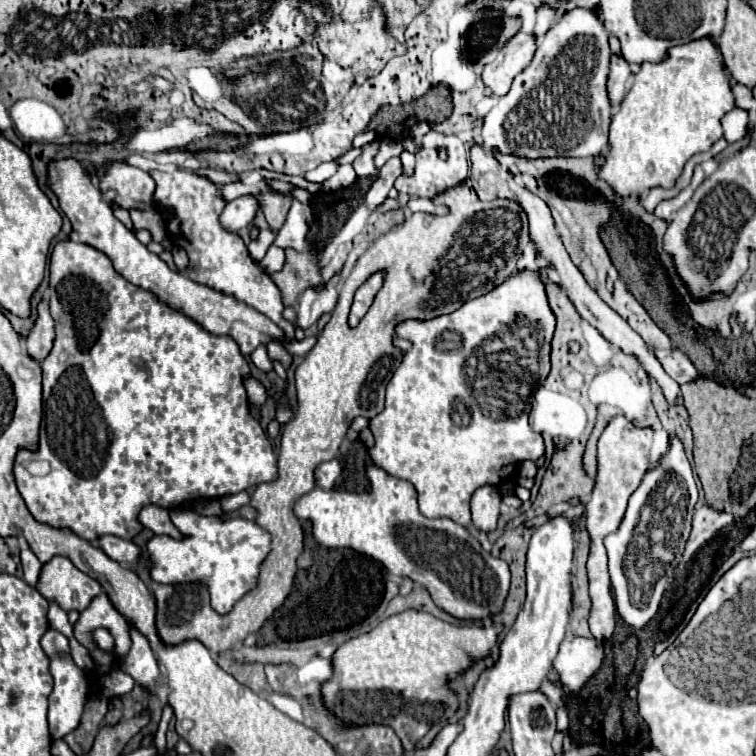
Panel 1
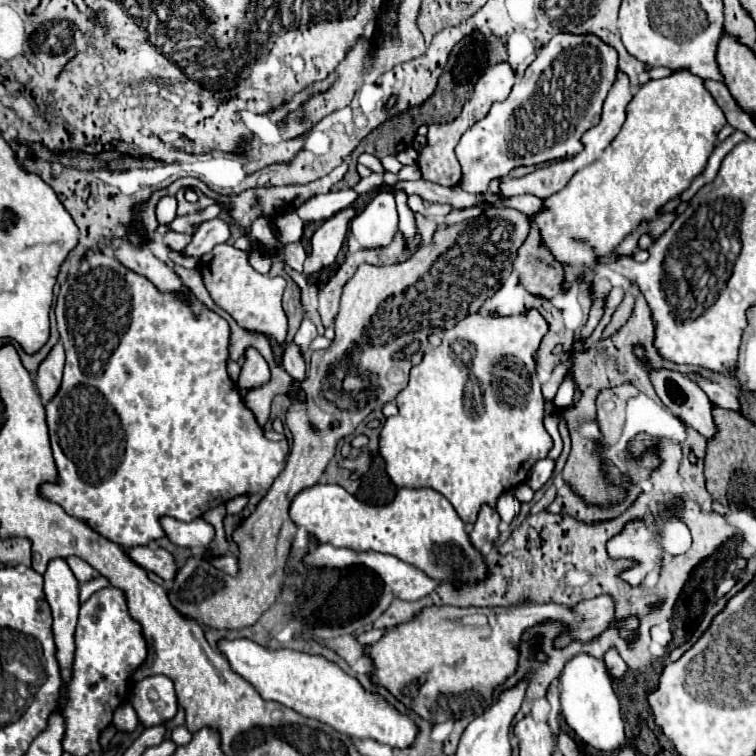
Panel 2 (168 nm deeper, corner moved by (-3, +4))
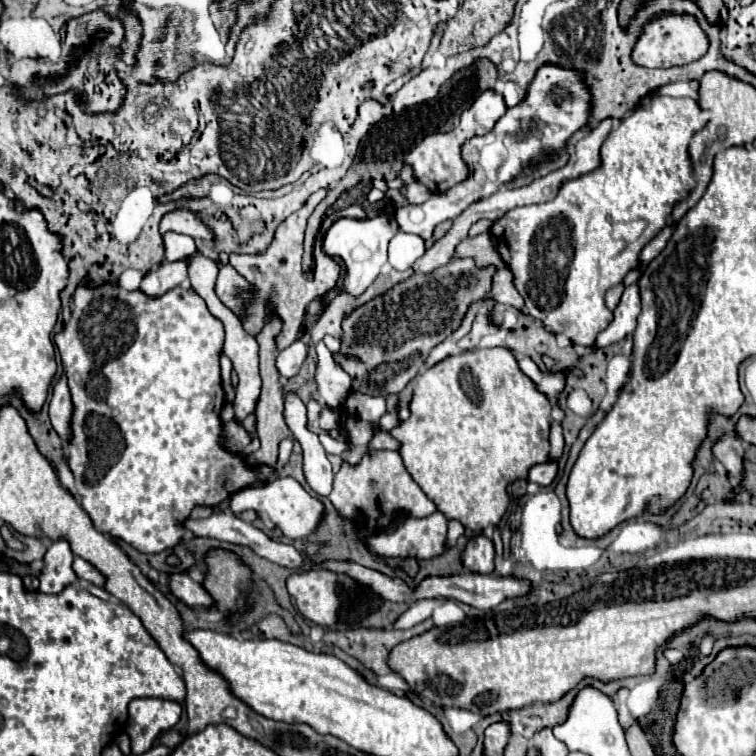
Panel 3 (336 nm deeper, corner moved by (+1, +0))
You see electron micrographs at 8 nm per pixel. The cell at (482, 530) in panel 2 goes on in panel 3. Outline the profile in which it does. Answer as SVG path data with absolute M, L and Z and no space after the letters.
M483 533L475 535L463 551L465 567L469 567L471 571L477 571L477 573L491 573L493 571L493 557L495 557L493 541Z

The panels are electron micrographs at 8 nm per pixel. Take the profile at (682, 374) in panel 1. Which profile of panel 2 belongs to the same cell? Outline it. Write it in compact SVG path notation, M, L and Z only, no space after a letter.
M695 377L695 381L699 383L699 387L709 395L709 399L719 405L721 409L729 409L729 411L735 411L735 413L741 413L741 403L737 399L735 393L729 393L727 389L723 389L719 383L711 383L703 377Z

